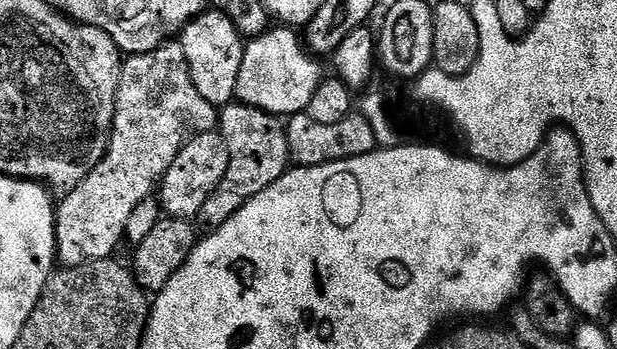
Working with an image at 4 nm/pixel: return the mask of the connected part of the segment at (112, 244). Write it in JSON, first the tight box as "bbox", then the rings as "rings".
{"bbox":[55,39,219,269],"rings":[[[170,39],[165,44],[160,45],[155,51],[147,51],[146,53],[135,53],[124,58],[121,66],[121,74],[119,75],[119,85],[117,94],[115,95],[115,105],[113,111],[113,126],[109,132],[109,145],[105,149],[103,159],[86,177],[84,177],[77,186],[68,190],[64,194],[65,197],[55,209],[55,235],[57,236],[57,255],[55,258],[58,266],[70,269],[71,267],[79,267],[83,263],[91,263],[92,261],[107,261],[114,256],[113,253],[125,241],[125,232],[127,231],[127,223],[131,220],[131,215],[135,215],[135,207],[139,207],[139,203],[150,200],[154,196],[155,190],[158,188],[159,182],[165,176],[167,167],[171,167],[174,162],[175,155],[179,153],[186,141],[190,137],[198,137],[204,133],[212,133],[219,125],[219,109],[218,106],[207,103],[207,99],[203,99],[203,95],[199,95],[199,91],[195,91],[195,83],[191,83],[191,75],[187,67],[187,59],[183,55],[183,47],[180,40]]]}

